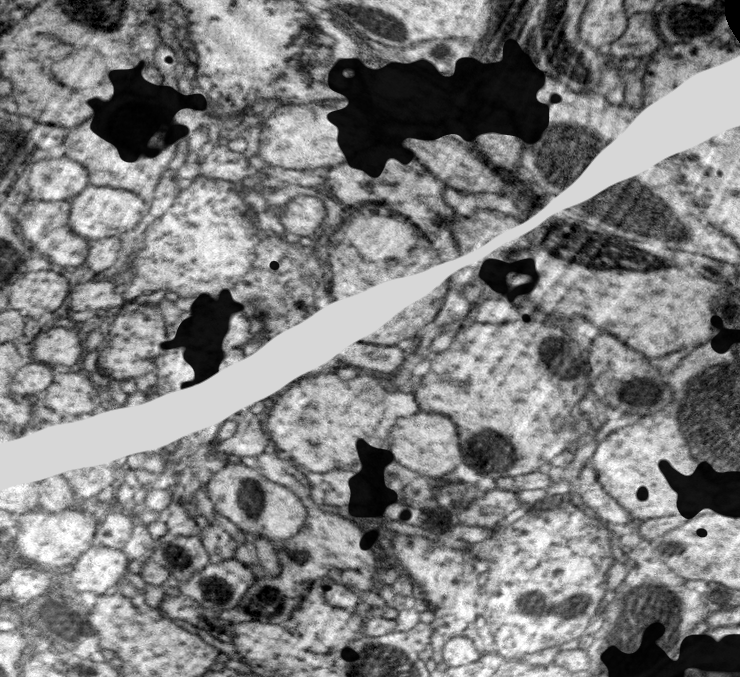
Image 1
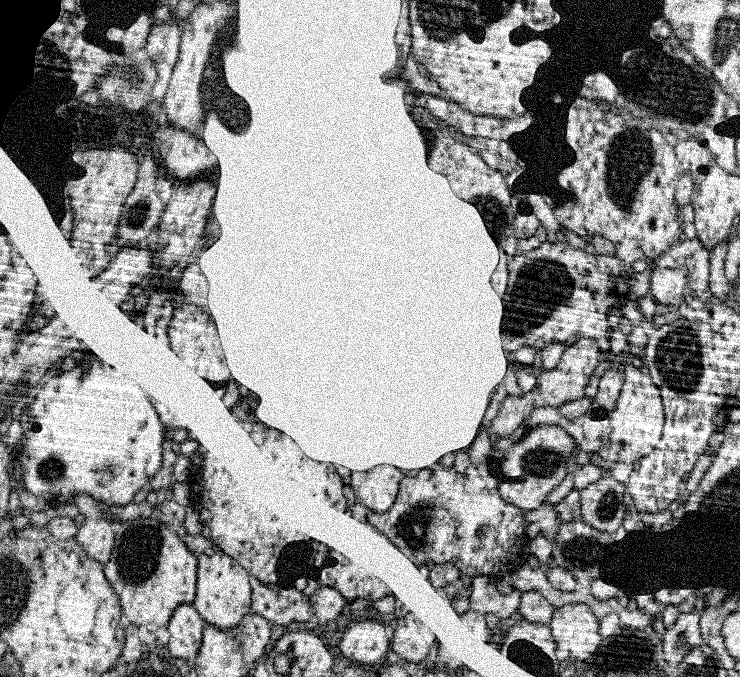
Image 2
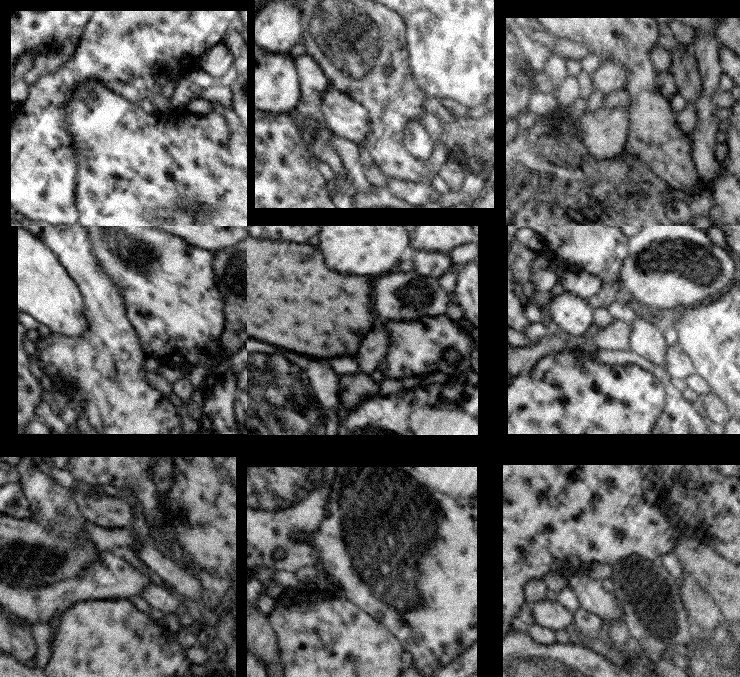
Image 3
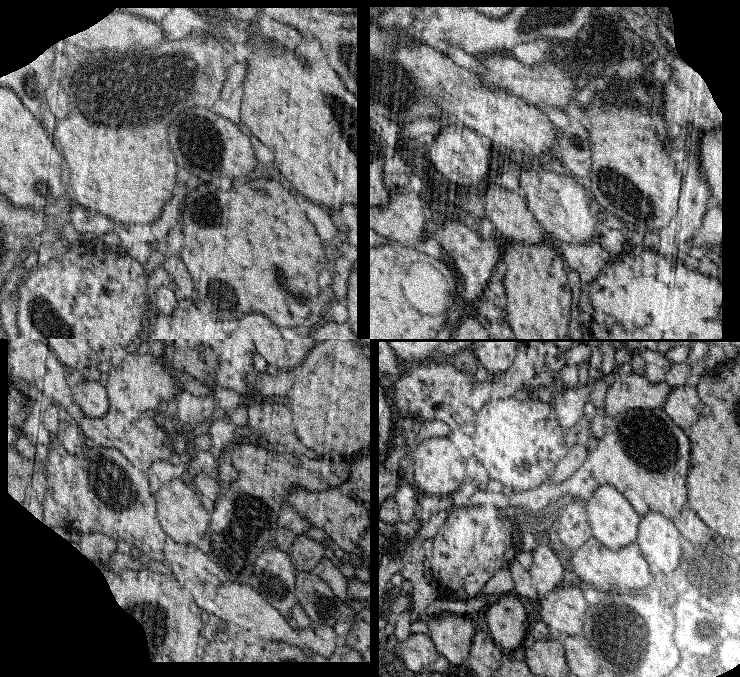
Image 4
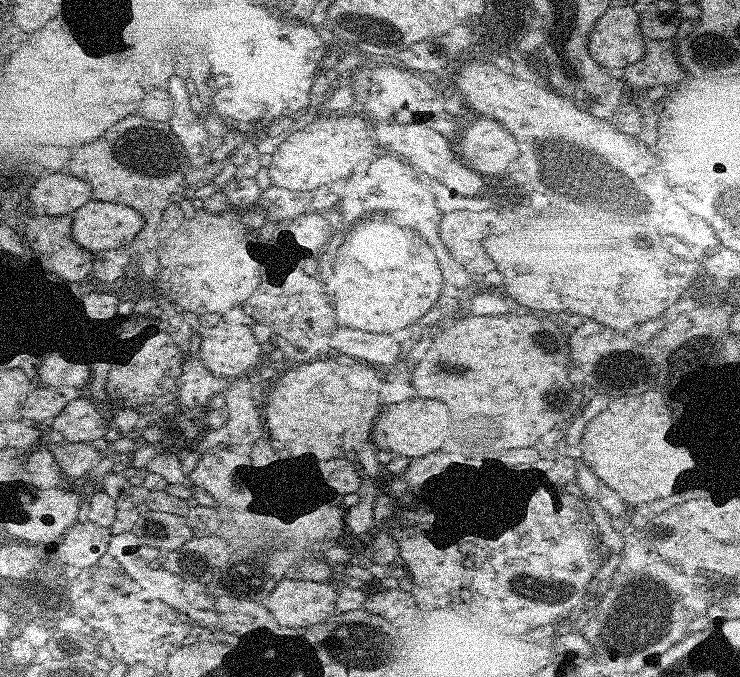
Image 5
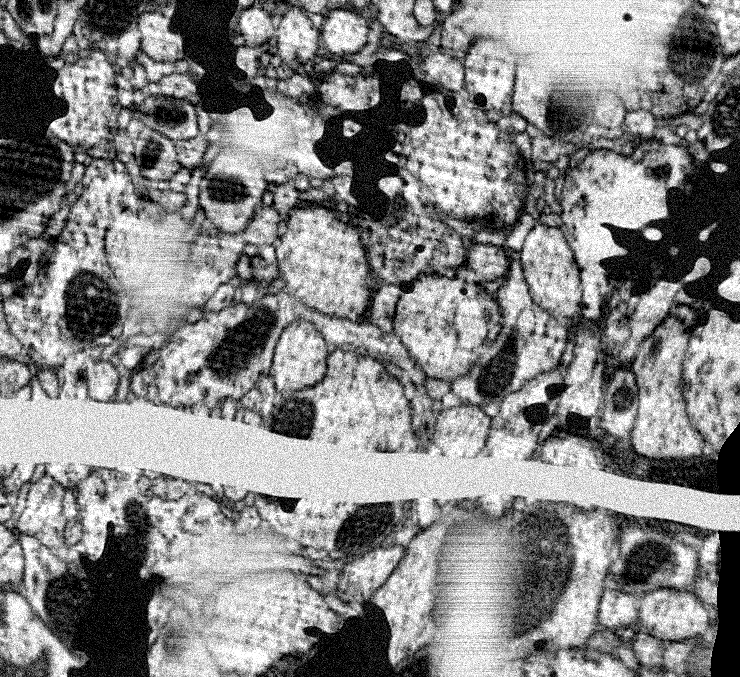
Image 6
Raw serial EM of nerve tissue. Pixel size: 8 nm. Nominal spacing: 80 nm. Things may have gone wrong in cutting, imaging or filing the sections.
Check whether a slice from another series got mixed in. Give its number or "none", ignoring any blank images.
3

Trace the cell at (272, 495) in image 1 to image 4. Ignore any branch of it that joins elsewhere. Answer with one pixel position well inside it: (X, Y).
(342, 521)

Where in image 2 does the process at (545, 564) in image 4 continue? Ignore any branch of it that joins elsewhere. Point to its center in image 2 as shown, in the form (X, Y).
(329, 605)

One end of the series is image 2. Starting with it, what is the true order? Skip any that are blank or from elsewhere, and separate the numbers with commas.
2, 6, 1, 5, 4

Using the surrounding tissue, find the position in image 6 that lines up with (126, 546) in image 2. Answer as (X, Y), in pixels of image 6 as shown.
(583, 107)

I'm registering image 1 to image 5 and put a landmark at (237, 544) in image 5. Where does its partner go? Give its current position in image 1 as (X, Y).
(257, 565)

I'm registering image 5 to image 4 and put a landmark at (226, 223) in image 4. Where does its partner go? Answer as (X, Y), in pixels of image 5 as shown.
(540, 390)

